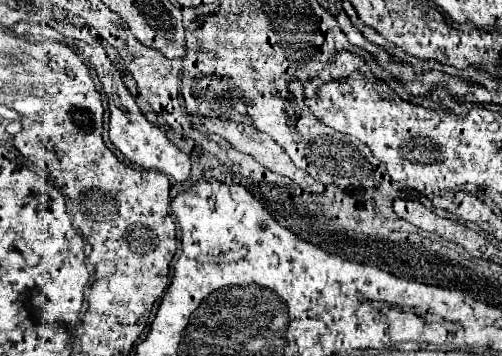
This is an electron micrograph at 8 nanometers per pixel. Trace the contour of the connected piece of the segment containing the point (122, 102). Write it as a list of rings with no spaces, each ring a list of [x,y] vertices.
[[[115,68],[117,74],[107,74],[105,78],[99,78],[103,92],[107,94],[107,106],[109,106],[109,140],[113,142],[113,146],[131,162],[139,164],[145,170],[159,170],[167,176],[173,176],[177,182],[185,182],[191,174],[191,160],[187,154],[183,154],[175,144],[169,142],[169,138],[157,128],[153,126],[143,112],[139,110],[139,106],[135,104],[135,98],[129,96],[121,84],[117,82],[121,80],[120,72]]]

